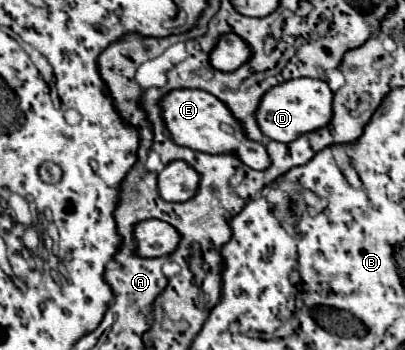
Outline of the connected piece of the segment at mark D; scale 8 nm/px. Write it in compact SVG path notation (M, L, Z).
M295 78L271 88L257 110L257 122L271 140L291 142L301 134L325 128L333 118L333 92L327 82L317 78Z

